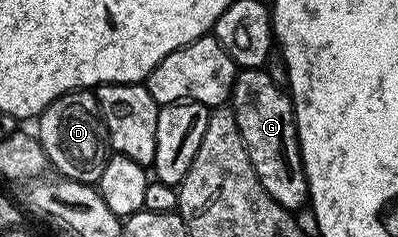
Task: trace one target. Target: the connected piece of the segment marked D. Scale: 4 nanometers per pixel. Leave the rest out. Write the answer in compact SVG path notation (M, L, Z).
M92 90L68 91L63 97L51 101L47 109L36 116L35 134L43 145L46 160L58 176L73 179L76 183L97 185L105 168L105 160L111 154L105 133L101 106Z

